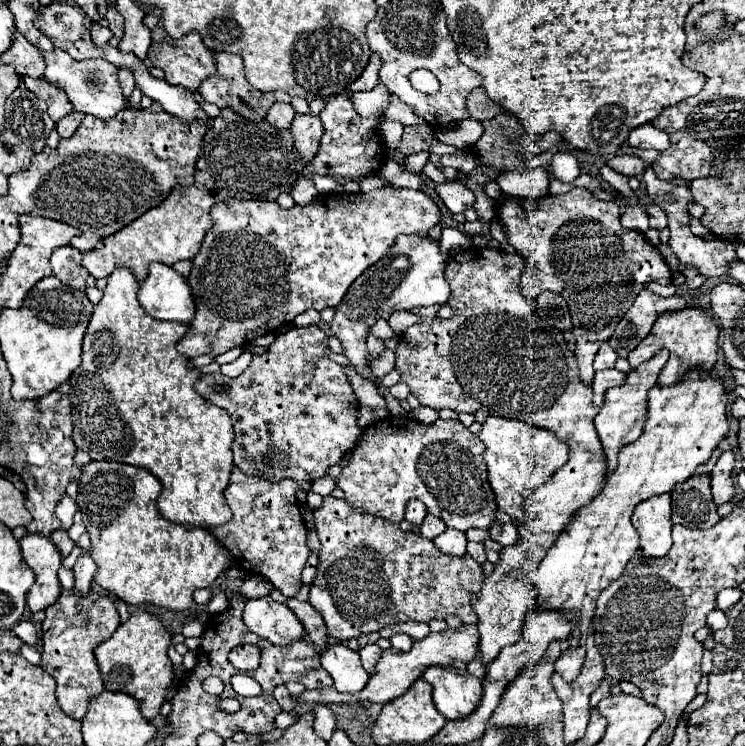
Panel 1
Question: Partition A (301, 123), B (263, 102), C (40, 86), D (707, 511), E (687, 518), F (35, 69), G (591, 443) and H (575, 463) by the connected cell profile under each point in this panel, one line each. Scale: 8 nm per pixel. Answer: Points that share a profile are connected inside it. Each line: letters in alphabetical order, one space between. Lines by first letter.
A
B
C
D E
F
G H

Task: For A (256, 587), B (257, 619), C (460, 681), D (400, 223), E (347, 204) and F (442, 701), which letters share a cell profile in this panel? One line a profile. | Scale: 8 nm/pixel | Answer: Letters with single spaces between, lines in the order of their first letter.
A
B
C F
D E

